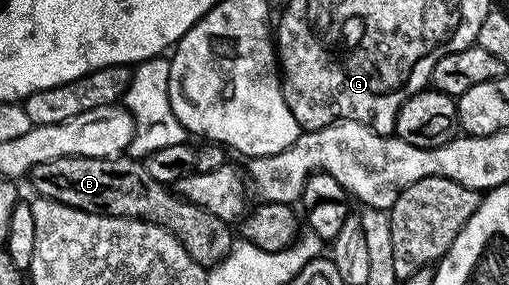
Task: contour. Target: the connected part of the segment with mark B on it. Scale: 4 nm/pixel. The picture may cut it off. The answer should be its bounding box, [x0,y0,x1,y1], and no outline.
[29,155,233,267]

